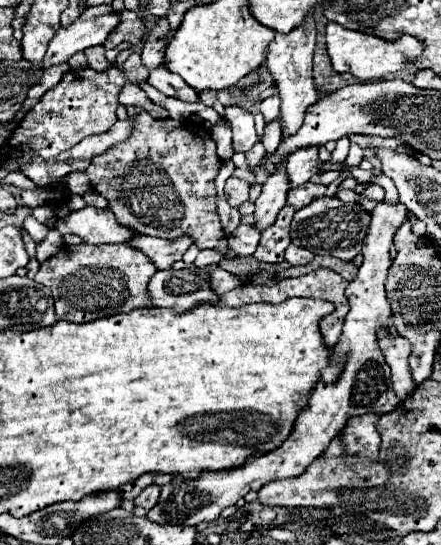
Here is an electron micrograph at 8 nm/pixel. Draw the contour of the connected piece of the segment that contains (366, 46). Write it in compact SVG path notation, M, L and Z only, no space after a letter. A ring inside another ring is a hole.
M339 23L327 25L327 53L333 63L333 69L337 73L351 73L359 81L379 81L385 75L397 71L417 73L419 67L415 63L415 57L421 57L421 49L425 47L413 35L401 35L397 41L385 41L381 37L345 29Z

